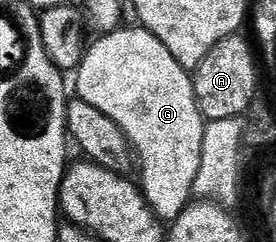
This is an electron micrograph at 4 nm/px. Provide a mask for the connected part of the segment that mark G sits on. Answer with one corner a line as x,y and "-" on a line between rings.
122,26
115,32
104,33
104,35
100,37
102,40
95,41
93,45
90,43
88,47
84,49
81,64
75,70
75,77
77,76
77,92
75,92
75,96
76,99
87,102
88,105
102,111
103,114
105,114
107,118
111,118
112,122
115,122
123,134
126,135
135,157
136,167
139,170
141,167
139,187
141,193
145,195
145,201
151,206
151,210
162,222
172,222
176,220
178,214
194,199
195,193
193,187
195,186
195,178
199,174
199,162
203,154
203,138
205,137
207,121
205,117
201,115
201,111
197,105
192,75
190,75
183,66
179,66
179,62
175,62
175,58
171,58
171,50
167,50
167,46
163,46
163,42
159,42
159,38
155,38
155,34
151,34
143,26
136,27
137,28
128,28
128,26

